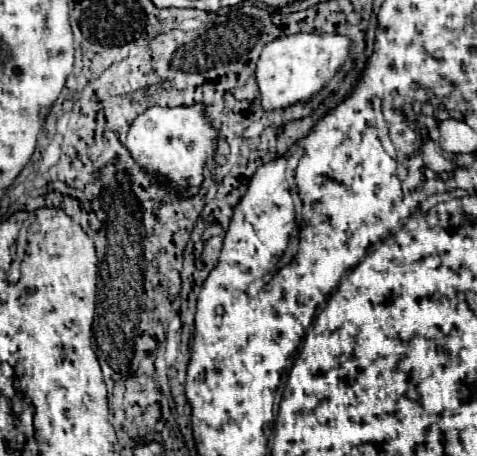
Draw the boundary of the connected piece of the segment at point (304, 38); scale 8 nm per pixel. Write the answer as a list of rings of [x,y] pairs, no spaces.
[[[296,33],[274,39],[262,49],[256,65],[256,83],[260,89],[262,109],[274,111],[310,101],[340,71],[348,55],[350,39],[340,33]]]

